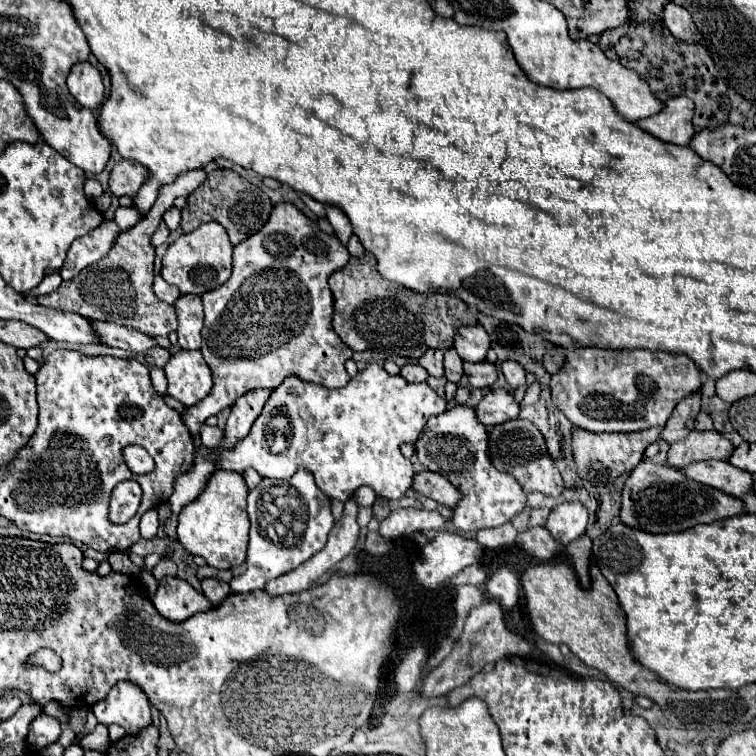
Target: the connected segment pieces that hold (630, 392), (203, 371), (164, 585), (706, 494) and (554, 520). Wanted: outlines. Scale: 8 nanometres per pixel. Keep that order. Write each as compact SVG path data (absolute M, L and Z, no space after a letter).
M596 347L566 349L566 365L560 373L552 375L552 401L554 405L576 425L586 431L644 431L654 425L664 427L674 407L686 395L692 395L702 385L698 367L686 355L670 355L664 351L646 351L646 349L624 349L624 351L604 351Z
M180 351L164 367L168 377L168 395L192 407L212 389L212 371L200 351Z
M164 577L158 583L158 591L154 597L156 611L174 623L182 623L188 617L192 617L198 611L208 611L214 605L198 593L190 583L176 579L176 577Z
M642 461L632 469L622 489L620 519L624 525L646 533L676 533L700 523L712 523L718 519L740 515L742 509L744 503L724 491L716 491L708 485L696 483L674 467Z
M572 501L572 503L560 503L554 507L546 519L546 529L554 537L554 541L568 545L576 537L584 535L588 523L588 511L582 503Z

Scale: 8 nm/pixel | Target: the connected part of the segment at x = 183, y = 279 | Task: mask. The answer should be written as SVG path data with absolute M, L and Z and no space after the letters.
M204 223L196 231L180 235L162 259L162 277L166 283L178 287L182 293L202 295L226 283L232 273L233 245L220 223Z

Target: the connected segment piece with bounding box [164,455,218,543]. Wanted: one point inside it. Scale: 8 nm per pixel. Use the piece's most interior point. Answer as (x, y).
(188, 486)

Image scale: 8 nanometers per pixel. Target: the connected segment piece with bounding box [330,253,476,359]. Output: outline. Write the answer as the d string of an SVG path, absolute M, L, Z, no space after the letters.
M364 253L362 257L352 257L344 269L332 273L330 287L334 293L334 331L352 351L378 349L382 353L418 359L426 353L426 349L440 349L440 351L450 349L454 343L456 331L462 325L476 323L474 313L456 295L442 295L442 293L422 295L422 293L416 293L412 289L406 289L398 283L384 279L376 271L376 257L372 253Z

